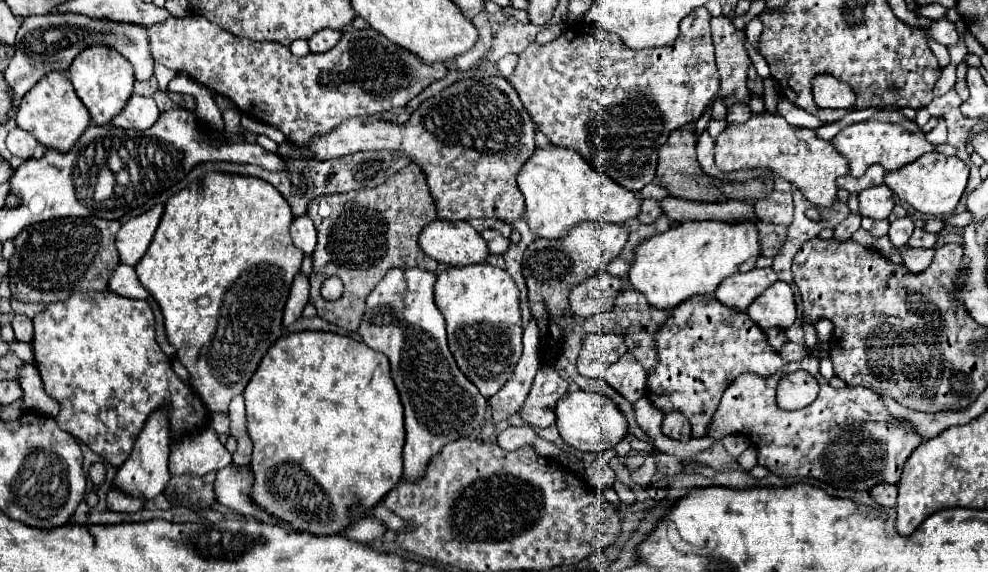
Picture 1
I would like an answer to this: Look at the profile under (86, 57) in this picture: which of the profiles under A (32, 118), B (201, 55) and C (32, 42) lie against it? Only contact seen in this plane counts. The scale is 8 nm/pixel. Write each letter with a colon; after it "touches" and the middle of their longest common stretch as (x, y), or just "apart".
A: touches (78, 97)
B: apart
C: touches (110, 48)

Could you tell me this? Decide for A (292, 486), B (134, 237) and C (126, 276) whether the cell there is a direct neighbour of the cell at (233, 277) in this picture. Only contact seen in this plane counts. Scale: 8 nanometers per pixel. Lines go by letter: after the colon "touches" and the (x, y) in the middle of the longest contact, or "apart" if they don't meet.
A: touches (260, 361)
B: touches (152, 237)
C: touches (140, 281)

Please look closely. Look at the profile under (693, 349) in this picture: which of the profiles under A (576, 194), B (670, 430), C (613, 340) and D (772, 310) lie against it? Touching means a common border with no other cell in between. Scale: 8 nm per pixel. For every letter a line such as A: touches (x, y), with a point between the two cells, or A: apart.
A: apart
B: touches (685, 417)
C: apart
D: touches (755, 322)

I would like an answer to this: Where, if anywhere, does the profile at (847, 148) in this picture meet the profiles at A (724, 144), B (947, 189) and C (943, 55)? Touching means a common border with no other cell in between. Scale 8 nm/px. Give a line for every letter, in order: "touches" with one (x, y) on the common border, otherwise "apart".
A: touches (842, 154)
B: touches (910, 162)
C: apart

